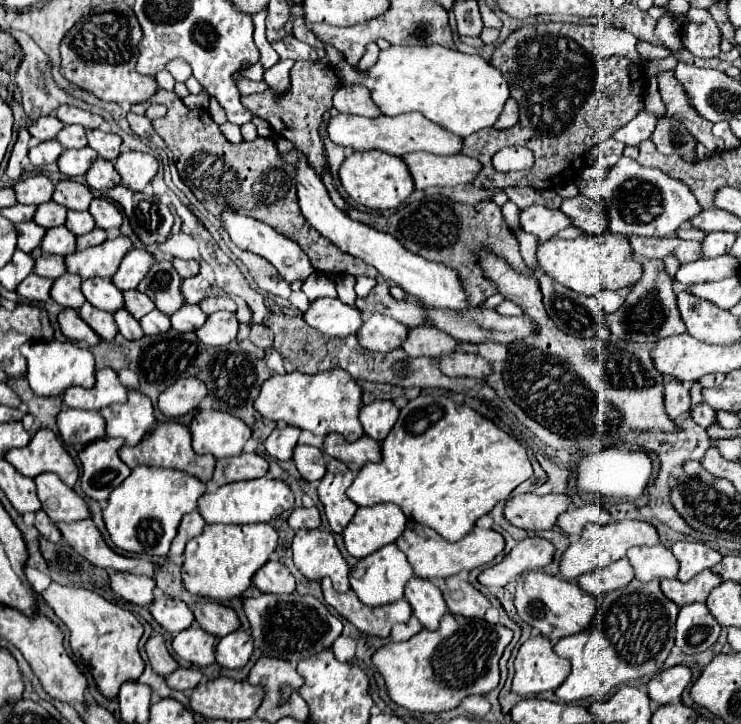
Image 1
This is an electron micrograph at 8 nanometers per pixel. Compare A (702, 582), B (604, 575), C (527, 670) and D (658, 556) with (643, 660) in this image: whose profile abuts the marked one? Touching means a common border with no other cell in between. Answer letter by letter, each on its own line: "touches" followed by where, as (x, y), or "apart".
A: touches (666, 596)
B: touches (617, 588)
C: touches (568, 662)
D: touches (646, 582)

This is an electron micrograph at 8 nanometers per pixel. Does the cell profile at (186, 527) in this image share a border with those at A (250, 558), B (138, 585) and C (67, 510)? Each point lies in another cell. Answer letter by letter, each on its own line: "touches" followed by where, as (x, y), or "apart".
A: touches (192, 538)
B: apart
C: apart

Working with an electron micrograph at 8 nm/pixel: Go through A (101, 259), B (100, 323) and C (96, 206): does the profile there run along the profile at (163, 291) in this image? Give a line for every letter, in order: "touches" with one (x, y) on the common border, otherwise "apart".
A: apart
B: apart
C: apart

